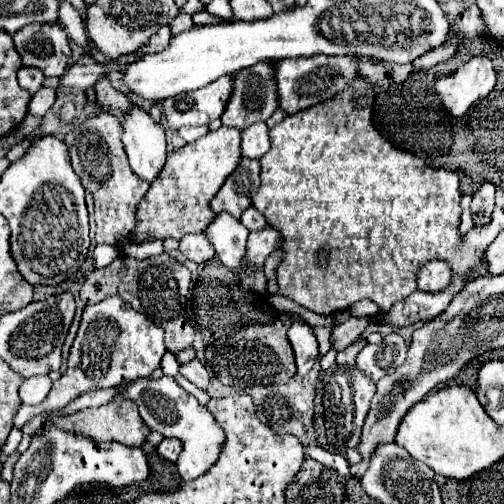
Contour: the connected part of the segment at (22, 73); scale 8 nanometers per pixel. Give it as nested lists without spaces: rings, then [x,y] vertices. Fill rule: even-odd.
[[[20,66],[20,70],[18,70],[18,82],[30,94],[34,94],[34,92],[38,92],[42,88],[42,80],[44,80],[42,70],[28,68],[28,66]]]

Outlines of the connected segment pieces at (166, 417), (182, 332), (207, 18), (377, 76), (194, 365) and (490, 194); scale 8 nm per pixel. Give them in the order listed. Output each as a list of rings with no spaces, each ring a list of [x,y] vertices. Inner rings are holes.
[[[162,376],[158,380],[138,378],[134,382],[128,382],[120,390],[120,396],[138,404],[138,412],[148,428],[156,430],[164,438],[176,436],[182,440],[184,450],[182,450],[182,456],[176,460],[176,464],[178,464],[178,474],[184,482],[196,480],[212,466],[212,462],[216,462],[224,442],[224,432],[214,422],[212,414],[192,394],[180,388],[174,378],[170,376]]]
[[[166,254],[150,256],[146,260],[134,258],[118,258],[108,268],[94,270],[82,282],[80,300],[84,304],[102,302],[108,296],[122,296],[134,310],[142,312],[166,332],[166,348],[172,354],[178,354],[192,346],[194,342],[194,328],[186,320],[186,294],[190,286],[190,270],[184,264],[178,264]]]
[[[206,10],[196,12],[196,14],[192,16],[192,20],[194,20],[194,24],[198,24],[198,26],[208,26],[208,24],[228,24],[226,20],[220,20],[218,16],[212,16],[212,14],[206,12]]]
[[[363,60],[360,62],[360,73],[367,77],[370,82],[382,84],[382,89],[386,90],[391,85],[390,68],[386,63],[372,64]]]
[[[194,358],[194,360],[188,362],[188,364],[182,364],[180,374],[182,374],[184,378],[188,378],[190,382],[194,382],[200,390],[206,390],[208,384],[210,384],[210,376],[208,376],[206,368],[202,366],[202,362],[200,362],[198,358]]]
[[[484,182],[480,184],[480,188],[476,190],[474,198],[472,198],[472,218],[476,224],[488,224],[490,222],[490,214],[494,210],[494,184]]]

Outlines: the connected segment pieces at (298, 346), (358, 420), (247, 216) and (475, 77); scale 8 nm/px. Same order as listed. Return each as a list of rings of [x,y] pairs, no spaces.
[[[292,314],[292,318],[294,318],[294,324],[288,330],[288,340],[296,354],[296,366],[298,366],[296,376],[306,376],[318,358],[318,342],[314,338],[312,326],[308,326],[296,314]]]
[[[360,338],[354,344],[350,344],[348,348],[340,350],[336,356],[336,364],[332,364],[324,374],[322,374],[322,388],[324,388],[324,422],[326,422],[326,438],[328,444],[332,444],[336,450],[346,450],[356,448],[360,442],[360,432],[362,432],[362,424],[364,418],[368,414],[370,408],[370,400],[376,392],[376,384],[372,378],[364,376],[364,372],[360,372],[360,368],[356,368],[356,356],[360,352],[360,348],[366,342]]]
[[[250,206],[248,210],[244,210],[244,214],[242,214],[240,222],[242,222],[250,232],[252,232],[252,230],[262,230],[262,228],[266,226],[264,216],[262,216],[254,206]]]
[[[474,56],[452,74],[436,76],[434,90],[452,116],[462,116],[470,104],[486,98],[496,84],[496,70],[488,56]]]

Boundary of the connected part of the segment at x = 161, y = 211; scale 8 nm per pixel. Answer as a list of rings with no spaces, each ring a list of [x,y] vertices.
[[[222,126],[214,132],[208,132],[204,138],[174,150],[174,154],[168,156],[164,170],[152,182],[150,190],[138,206],[140,224],[134,232],[134,240],[144,242],[148,236],[180,240],[184,234],[202,232],[204,226],[214,218],[214,212],[210,210],[212,196],[220,190],[224,180],[242,160],[240,134],[242,132],[238,128]]]

